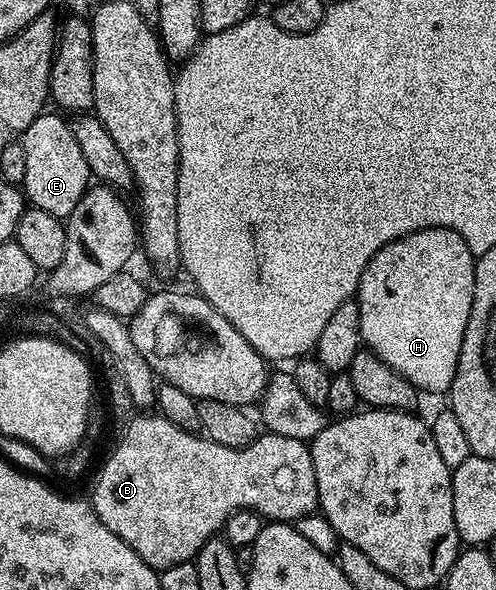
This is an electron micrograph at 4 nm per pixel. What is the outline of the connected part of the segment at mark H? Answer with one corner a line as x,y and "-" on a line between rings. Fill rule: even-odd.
420,229
416,233
398,238
397,241
391,241
389,245
383,245
372,256
370,263
366,263
366,271
362,271
362,279
358,283
354,298
358,303
358,311
362,319
362,342
366,349
374,355
378,355
378,359
382,359
382,363
386,363
386,367
398,371
398,375
405,377
416,390
424,392
425,389
428,393
447,394
451,390
452,380
456,374
458,355
462,351
462,339
466,335
466,323
470,319
470,307
474,299
475,274
476,258
473,257
470,247
466,247
462,235
449,229

